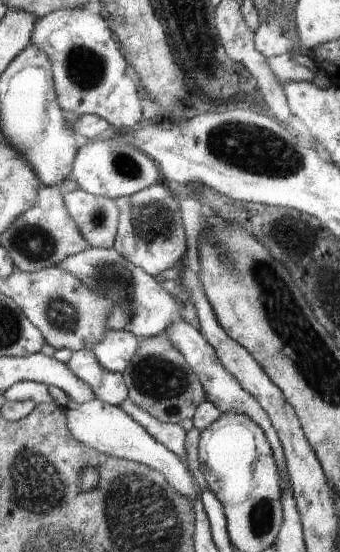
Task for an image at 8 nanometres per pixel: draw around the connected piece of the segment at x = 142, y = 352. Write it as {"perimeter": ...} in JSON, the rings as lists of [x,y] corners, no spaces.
{"perimeter":[[[166,334],[141,338],[135,357],[125,371],[122,371],[122,375],[131,403],[162,422],[179,424],[182,420],[193,419],[195,409],[199,409],[201,403],[207,402],[199,377]]]}

